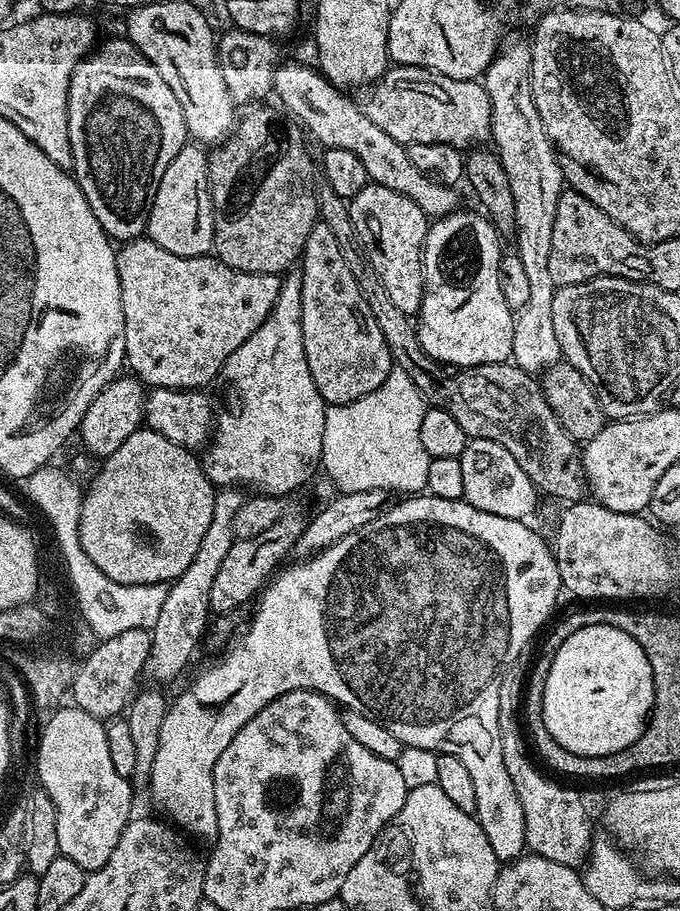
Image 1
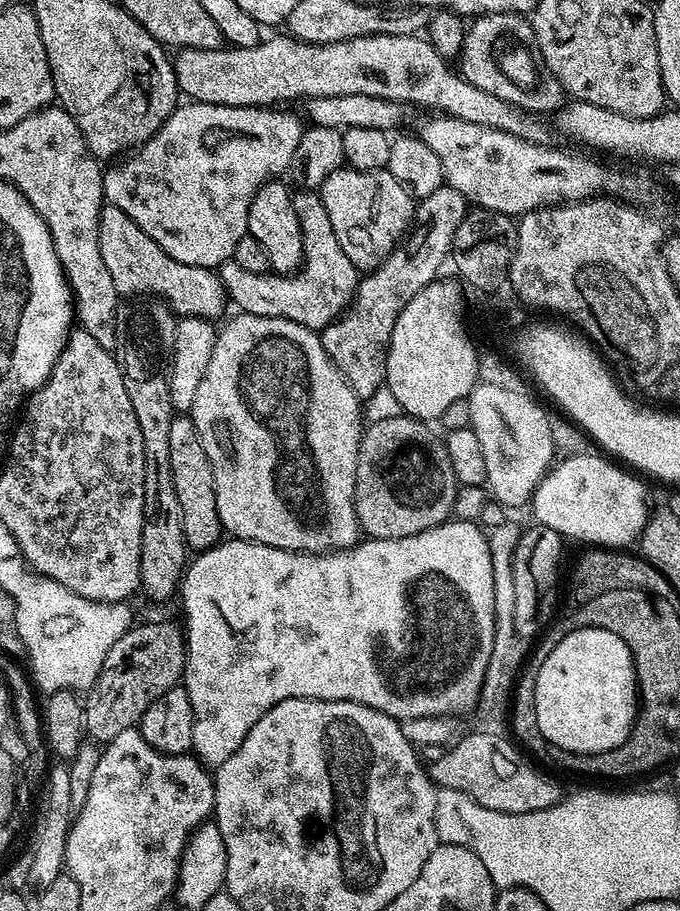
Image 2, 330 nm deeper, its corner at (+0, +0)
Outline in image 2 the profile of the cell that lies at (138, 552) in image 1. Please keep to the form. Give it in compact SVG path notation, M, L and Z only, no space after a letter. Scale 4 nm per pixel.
M176 414L170 426L170 470L174 474L174 486L178 490L178 502L184 511L184 542L189 549L203 550L221 543L222 529L218 518L218 502L214 494L212 467L202 450L198 430L191 415Z

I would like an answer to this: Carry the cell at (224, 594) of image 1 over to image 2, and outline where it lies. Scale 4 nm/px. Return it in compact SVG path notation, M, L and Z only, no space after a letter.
M156 620L153 624L137 623L111 646L97 680L86 692L84 731L93 741L107 742L118 738L122 730L137 727L146 706L181 683L186 636L181 625L176 624L168 620Z

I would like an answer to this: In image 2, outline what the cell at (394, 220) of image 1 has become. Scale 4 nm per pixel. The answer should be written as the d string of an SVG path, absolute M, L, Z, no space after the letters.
M347 166L334 170L330 178L318 189L322 202L326 206L326 214L330 214L330 222L334 226L334 235L346 253L346 258L354 262L357 273L373 272L387 258L405 232L408 231L414 215L414 197L400 185L386 170L378 172L356 172Z

